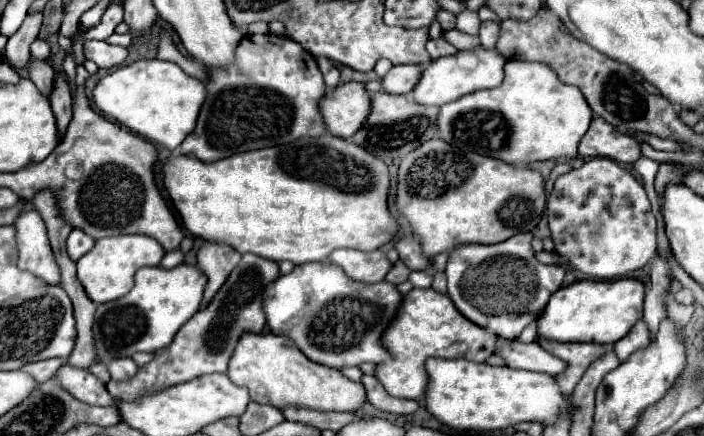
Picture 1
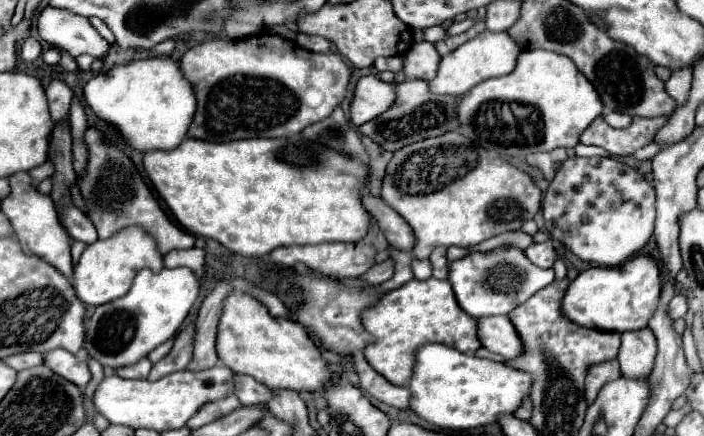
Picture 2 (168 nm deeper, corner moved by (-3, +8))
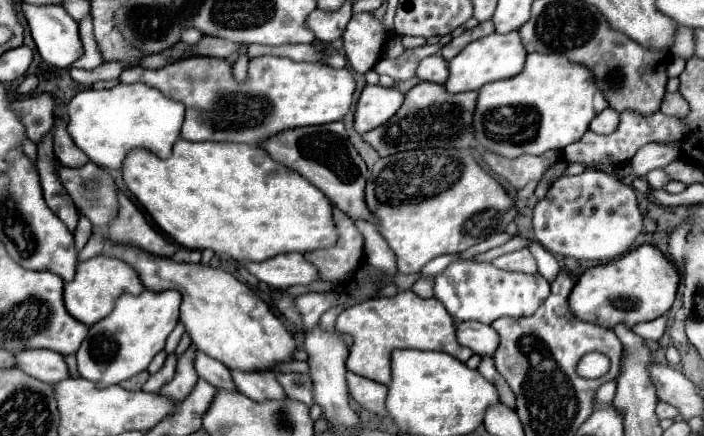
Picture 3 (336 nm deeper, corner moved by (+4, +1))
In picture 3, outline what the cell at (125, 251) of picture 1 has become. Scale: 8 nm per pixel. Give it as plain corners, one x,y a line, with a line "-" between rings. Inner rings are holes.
96,256
86,262
80,262
76,268
76,278
64,286
64,306
72,318
78,322
84,322
86,326
92,326
100,322
100,318
106,318
112,312
114,300
120,294
140,294
144,290
138,274
126,266
122,260
112,256

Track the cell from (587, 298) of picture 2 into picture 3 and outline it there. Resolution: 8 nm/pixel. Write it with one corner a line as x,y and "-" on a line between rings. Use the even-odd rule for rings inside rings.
642,244
614,262
588,268
570,294
570,310
584,322
602,324
606,328
622,322
632,328
638,322
664,316
676,300
678,284
680,274
676,264
668,260
656,246

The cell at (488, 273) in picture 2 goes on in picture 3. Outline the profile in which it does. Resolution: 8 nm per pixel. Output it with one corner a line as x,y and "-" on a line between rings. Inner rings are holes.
474,260
454,262
444,272
434,276
434,296
444,304
454,322
478,320
490,324
494,322
494,318
502,316
510,318
530,316
540,308
548,294
550,284
540,274
502,272
492,264
478,264

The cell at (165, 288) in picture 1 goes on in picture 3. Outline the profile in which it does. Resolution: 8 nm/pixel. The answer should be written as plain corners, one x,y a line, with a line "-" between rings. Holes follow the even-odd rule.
144,290
140,296
118,296
114,310
96,326
90,326
86,340
76,352
80,376
94,382
98,388
106,388
146,370
152,358
164,350
168,334
178,324
180,300
182,298
176,290
164,290
158,294

